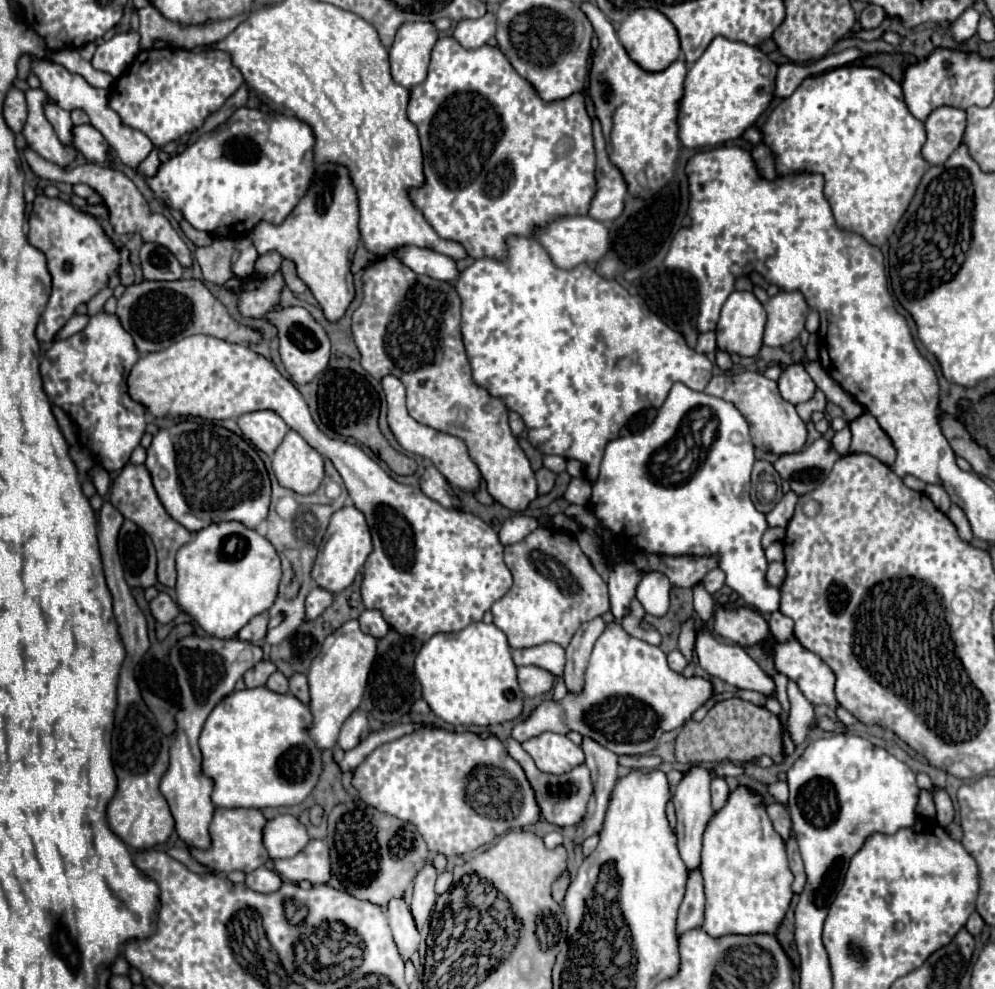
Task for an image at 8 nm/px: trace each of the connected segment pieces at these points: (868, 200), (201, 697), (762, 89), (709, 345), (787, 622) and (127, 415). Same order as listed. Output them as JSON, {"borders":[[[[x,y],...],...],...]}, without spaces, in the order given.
{"borders":[[[[841,66],[841,68],[833,68],[833,70],[827,70],[819,76],[811,76],[811,78],[805,78],[801,82],[801,86],[793,92],[793,96],[781,100],[775,110],[769,114],[769,118],[765,120],[765,124],[761,126],[761,134],[763,134],[763,144],[771,148],[771,154],[775,158],[775,170],[777,170],[777,176],[797,176],[797,174],[803,174],[803,172],[811,172],[811,174],[821,174],[823,180],[825,180],[825,196],[827,196],[827,202],[831,204],[831,210],[833,210],[833,216],[835,216],[835,222],[841,230],[847,230],[847,232],[855,232],[855,234],[861,234],[869,244],[873,246],[883,246],[887,242],[887,238],[893,234],[897,222],[901,220],[901,216],[905,214],[925,170],[929,168],[929,164],[923,160],[921,156],[921,148],[925,144],[925,126],[923,122],[919,122],[907,108],[905,100],[903,100],[903,90],[901,86],[891,78],[887,76],[883,70],[879,68],[867,68],[867,66]]],[[[187,636],[181,638],[169,652],[169,662],[177,674],[177,688],[181,694],[181,708],[175,714],[177,728],[171,734],[169,770],[161,778],[161,794],[167,798],[171,814],[175,818],[177,834],[185,844],[195,848],[209,848],[209,822],[215,806],[211,802],[213,780],[201,770],[199,734],[213,706],[233,692],[235,682],[263,658],[263,650],[257,644],[243,642],[239,638],[219,640],[213,636]]],[[[717,36],[685,76],[677,116],[677,134],[681,144],[685,148],[701,148],[737,140],[771,104],[775,74],[777,64],[759,48]]],[[[703,332],[703,334],[699,334],[699,342],[697,342],[695,350],[697,350],[697,352],[703,352],[703,354],[717,350],[717,344],[715,344],[715,332]]],[[[773,612],[771,620],[769,620],[769,628],[771,634],[777,642],[787,642],[793,638],[793,620],[783,616],[781,612]]],[[[101,310],[99,314],[91,316],[87,326],[73,334],[71,340],[55,340],[53,346],[45,352],[45,358],[41,362],[41,378],[43,378],[43,388],[51,402],[59,406],[71,420],[75,422],[77,430],[83,432],[79,434],[79,440],[83,446],[91,450],[95,460],[105,468],[107,472],[117,472],[121,470],[127,462],[131,452],[139,446],[143,434],[145,434],[145,406],[141,402],[135,402],[129,396],[127,388],[127,376],[133,364],[139,360],[139,350],[133,346],[133,336],[121,326],[117,314],[107,314]]]]}

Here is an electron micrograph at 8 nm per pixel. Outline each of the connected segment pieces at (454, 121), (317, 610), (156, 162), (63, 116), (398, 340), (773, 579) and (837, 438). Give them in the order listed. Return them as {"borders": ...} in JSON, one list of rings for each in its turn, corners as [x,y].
{"borders":[[[[441,36],[431,52],[431,64],[429,64],[429,76],[423,84],[415,86],[411,90],[411,100],[409,100],[409,120],[419,128],[421,136],[421,146],[425,154],[425,186],[415,190],[411,194],[413,202],[417,208],[423,210],[425,218],[429,224],[435,228],[435,232],[441,238],[455,240],[463,244],[469,256],[473,258],[503,258],[507,254],[507,244],[505,238],[509,234],[521,234],[521,236],[531,236],[535,226],[545,226],[553,218],[559,216],[577,216],[577,214],[587,214],[591,200],[597,192],[597,180],[595,180],[595,148],[593,148],[593,130],[591,130],[591,118],[587,114],[585,106],[585,96],[581,92],[571,94],[569,98],[563,100],[553,100],[553,102],[543,102],[537,90],[521,78],[515,68],[509,64],[505,54],[495,48],[495,46],[481,46],[475,50],[465,50],[459,46],[459,42],[453,36]]],[[[313,588],[305,600],[305,620],[315,620],[331,602],[333,602],[331,592],[323,588]]],[[[153,148],[151,152],[149,152],[149,156],[143,160],[143,162],[139,162],[139,166],[137,166],[137,174],[141,174],[143,178],[151,178],[153,174],[157,174],[157,170],[159,170],[159,166],[161,166],[161,160],[159,160],[159,150],[157,148]]],[[[57,104],[45,106],[45,116],[51,122],[57,138],[63,146],[73,146],[73,122],[67,110],[61,110]]],[[[385,256],[365,268],[363,274],[363,302],[353,312],[353,340],[361,354],[361,366],[377,380],[385,374],[395,374],[407,388],[409,414],[435,430],[461,438],[475,464],[479,466],[489,494],[509,510],[525,510],[531,500],[537,498],[535,472],[525,452],[519,448],[511,434],[507,408],[499,398],[493,398],[487,390],[471,382],[471,366],[465,356],[461,340],[461,300],[453,284],[429,278],[425,274],[413,274],[399,258]]],[[[771,562],[769,570],[767,570],[767,582],[771,586],[779,588],[781,582],[783,582],[783,578],[785,578],[785,566],[783,566],[783,562]]],[[[845,426],[845,428],[839,430],[839,432],[835,432],[831,444],[833,444],[833,448],[835,448],[837,452],[847,454],[847,452],[849,452],[849,444],[851,444],[851,430],[849,430],[849,426]]]]}

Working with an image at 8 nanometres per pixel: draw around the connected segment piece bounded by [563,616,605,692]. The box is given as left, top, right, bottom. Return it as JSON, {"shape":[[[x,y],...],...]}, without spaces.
{"shape":[[[593,618],[591,622],[585,622],[579,626],[577,634],[573,634],[569,646],[567,646],[567,666],[565,666],[565,684],[567,690],[581,690],[583,686],[583,674],[589,662],[589,654],[593,650],[595,640],[599,638],[599,634],[603,632],[605,622],[603,618]]]}

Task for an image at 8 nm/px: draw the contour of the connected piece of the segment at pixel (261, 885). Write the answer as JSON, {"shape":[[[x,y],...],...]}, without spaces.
{"shape":[[[261,866],[249,874],[245,874],[245,884],[255,890],[255,892],[263,892],[263,894],[269,894],[269,892],[275,892],[279,886],[281,886],[281,878],[277,872]]]}

